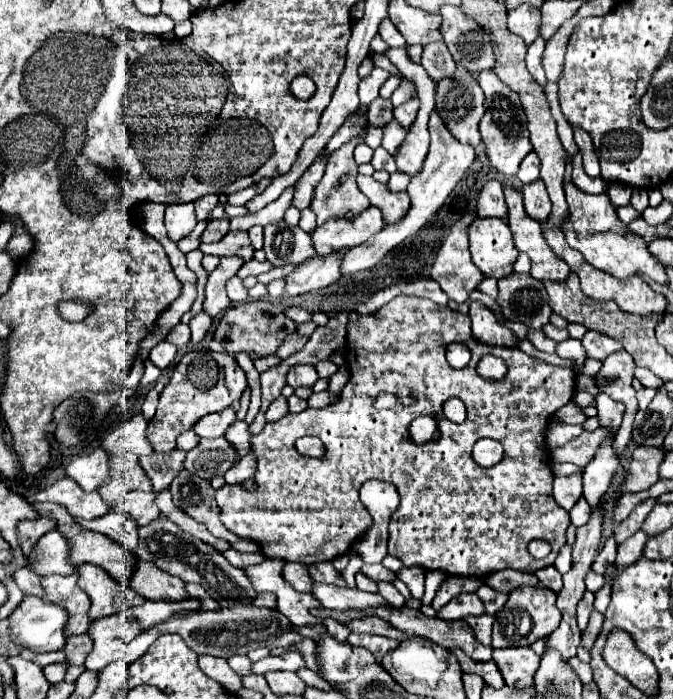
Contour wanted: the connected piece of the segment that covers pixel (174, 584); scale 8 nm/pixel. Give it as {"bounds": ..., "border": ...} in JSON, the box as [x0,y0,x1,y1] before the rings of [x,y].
{"bounds":[130,560,188,600],"border":[[[136,560],[130,586],[146,600],[184,600],[188,598],[184,582],[172,574],[162,572],[150,562]]]}

